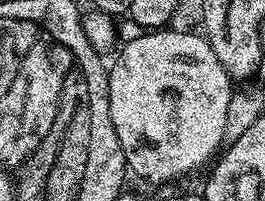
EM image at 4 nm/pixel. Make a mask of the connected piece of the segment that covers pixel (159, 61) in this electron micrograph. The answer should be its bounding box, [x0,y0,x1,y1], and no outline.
[109,28,235,182]

